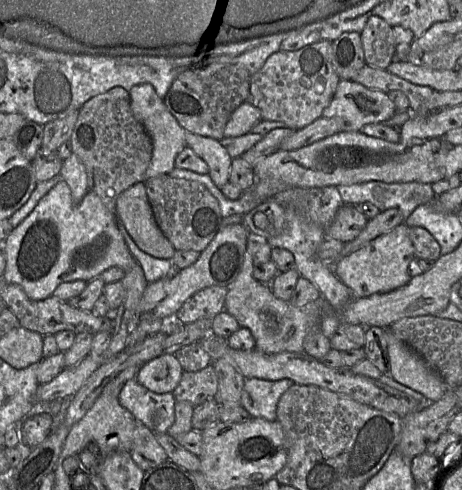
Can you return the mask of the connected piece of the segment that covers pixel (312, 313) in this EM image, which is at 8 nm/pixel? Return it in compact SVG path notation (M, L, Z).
M249 232L247 249L242 268L235 281L228 287L225 310L230 313L241 327L248 328L255 339L255 349L266 354L282 351L303 352L304 339L312 325L325 313L325 299L311 302L303 307L278 299L269 285L260 283L253 277L253 254L264 239Z

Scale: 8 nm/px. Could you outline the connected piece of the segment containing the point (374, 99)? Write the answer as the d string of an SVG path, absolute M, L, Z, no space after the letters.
M341 79L322 116L336 120L341 132L354 132L367 124L385 122L396 112L387 93Z

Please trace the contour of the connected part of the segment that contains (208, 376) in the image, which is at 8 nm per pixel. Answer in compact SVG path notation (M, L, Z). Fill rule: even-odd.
M212 364L196 372L183 371L179 384L172 394L177 401L197 406L216 397L218 379Z

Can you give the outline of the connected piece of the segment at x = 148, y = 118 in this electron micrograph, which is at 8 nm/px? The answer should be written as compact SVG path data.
M151 84L135 85L128 93L132 114L148 133L153 145L152 158L146 170L146 178L169 174L176 167L176 156L187 146L186 130L180 126L177 119L170 113L164 104L164 100L158 96Z

